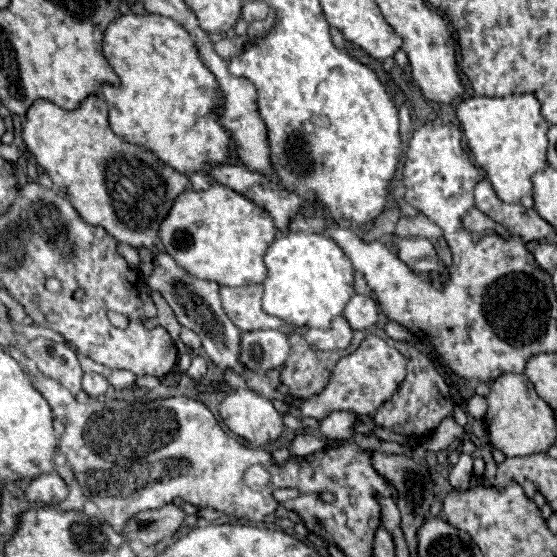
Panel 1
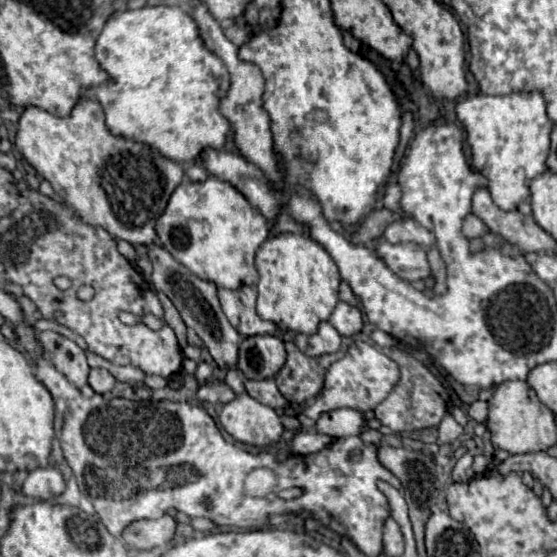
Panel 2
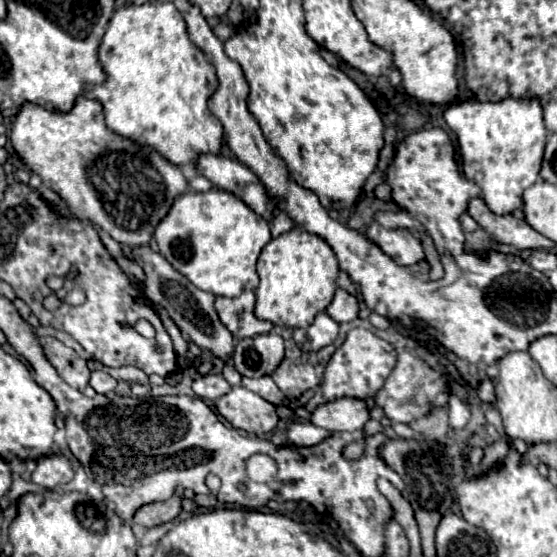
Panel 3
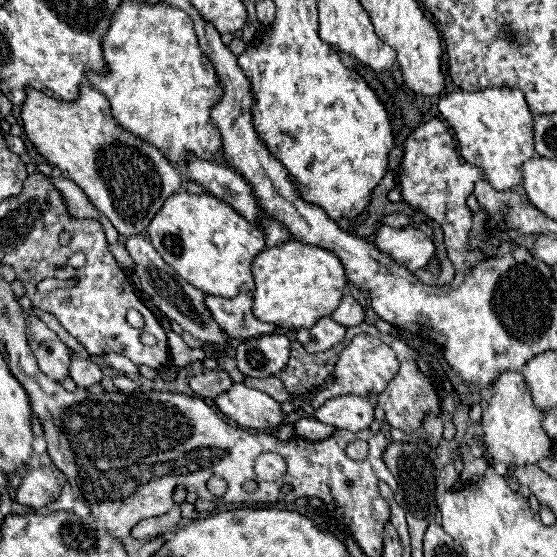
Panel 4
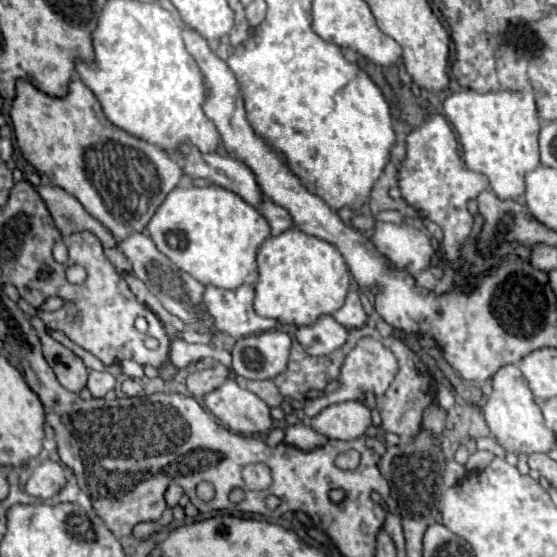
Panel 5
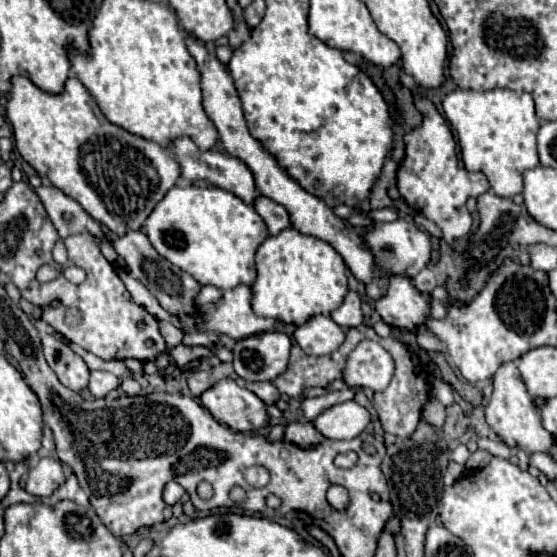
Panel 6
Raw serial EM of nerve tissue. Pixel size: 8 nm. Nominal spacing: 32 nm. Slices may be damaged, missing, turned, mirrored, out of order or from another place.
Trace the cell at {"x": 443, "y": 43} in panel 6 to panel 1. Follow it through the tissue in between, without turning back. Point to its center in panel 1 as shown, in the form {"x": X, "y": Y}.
{"x": 427, "y": 41}

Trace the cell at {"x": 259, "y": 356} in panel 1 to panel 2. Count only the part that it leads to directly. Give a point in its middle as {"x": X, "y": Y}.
{"x": 258, "y": 358}

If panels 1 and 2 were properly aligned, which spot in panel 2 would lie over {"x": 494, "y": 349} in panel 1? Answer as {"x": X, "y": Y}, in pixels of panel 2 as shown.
{"x": 497, "y": 359}

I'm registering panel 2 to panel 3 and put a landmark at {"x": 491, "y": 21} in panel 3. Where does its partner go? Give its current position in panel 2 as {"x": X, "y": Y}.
{"x": 491, "y": 16}

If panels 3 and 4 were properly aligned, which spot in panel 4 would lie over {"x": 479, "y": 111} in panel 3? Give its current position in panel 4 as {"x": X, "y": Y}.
{"x": 467, "y": 101}

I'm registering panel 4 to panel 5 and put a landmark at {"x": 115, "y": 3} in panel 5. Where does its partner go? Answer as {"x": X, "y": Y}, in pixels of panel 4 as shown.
{"x": 124, "y": 4}

